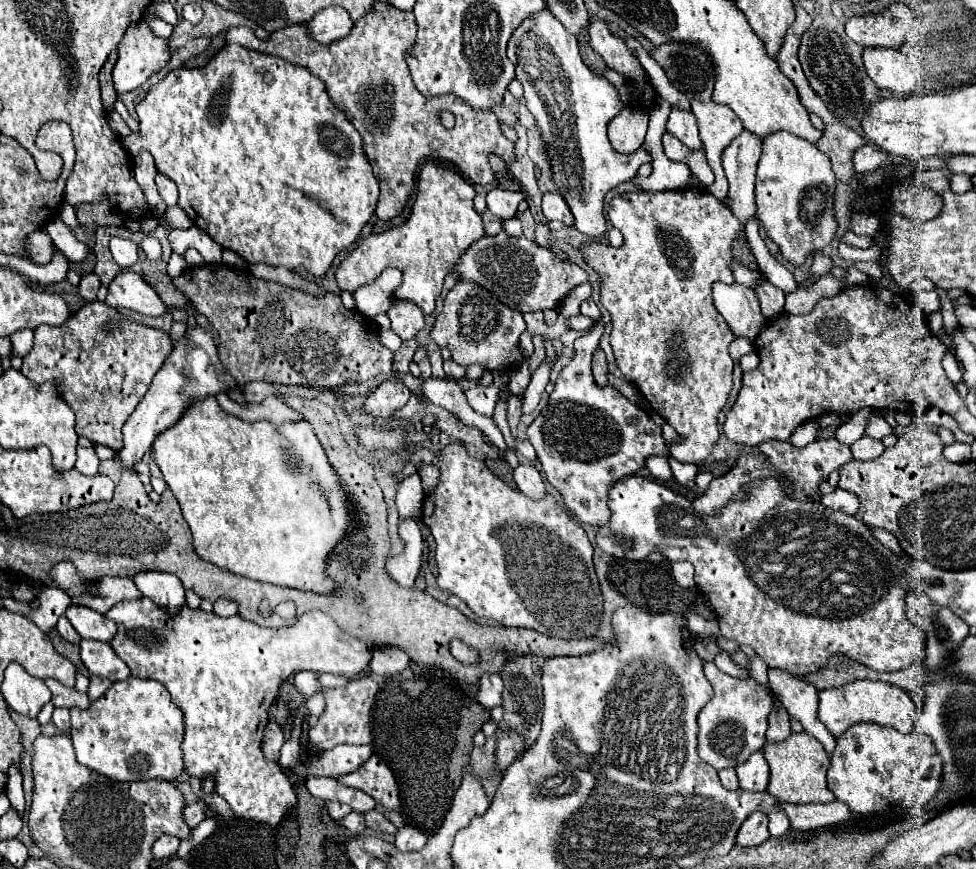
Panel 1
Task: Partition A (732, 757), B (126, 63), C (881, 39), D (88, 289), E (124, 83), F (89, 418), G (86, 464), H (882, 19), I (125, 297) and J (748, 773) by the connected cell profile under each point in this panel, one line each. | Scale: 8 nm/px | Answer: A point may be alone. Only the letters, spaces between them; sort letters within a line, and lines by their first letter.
A
B E
C H
D
F
G
I
J

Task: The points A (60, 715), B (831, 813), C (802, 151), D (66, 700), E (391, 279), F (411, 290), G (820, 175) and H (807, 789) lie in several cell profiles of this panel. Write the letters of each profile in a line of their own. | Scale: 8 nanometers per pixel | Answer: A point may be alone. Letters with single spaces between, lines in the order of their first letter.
A
B
C G
D
E
F
H

